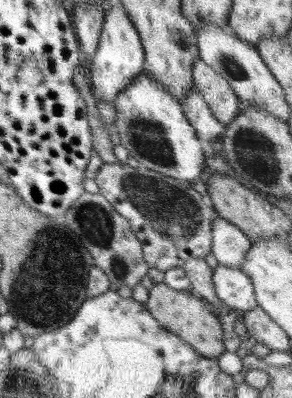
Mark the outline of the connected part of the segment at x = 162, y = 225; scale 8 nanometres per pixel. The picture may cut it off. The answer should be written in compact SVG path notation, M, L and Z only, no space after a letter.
M104 163L95 176L99 193L132 227L142 244L144 263L163 273L186 265L188 259L206 259L211 253L210 225L215 217L212 205L190 184L170 181L150 169L133 169L130 165Z

